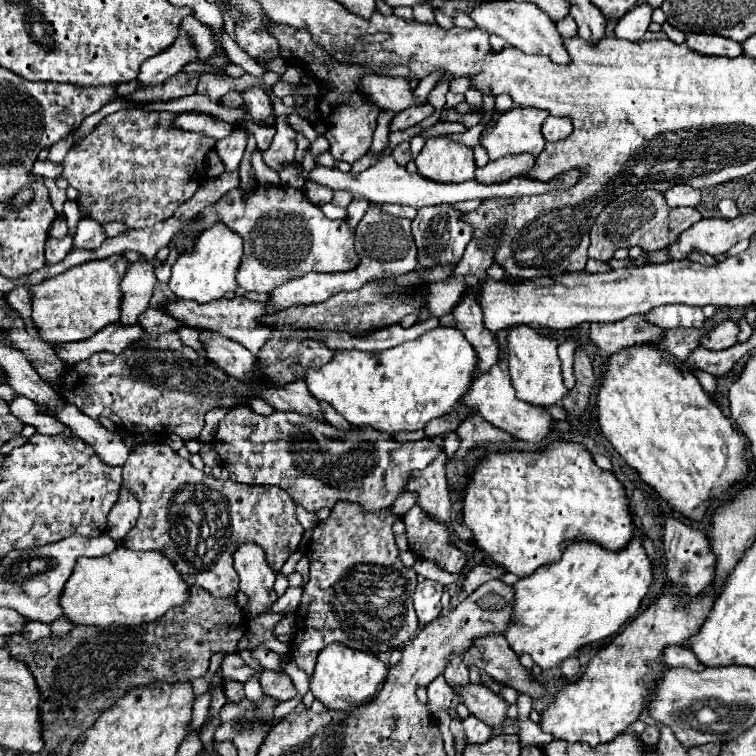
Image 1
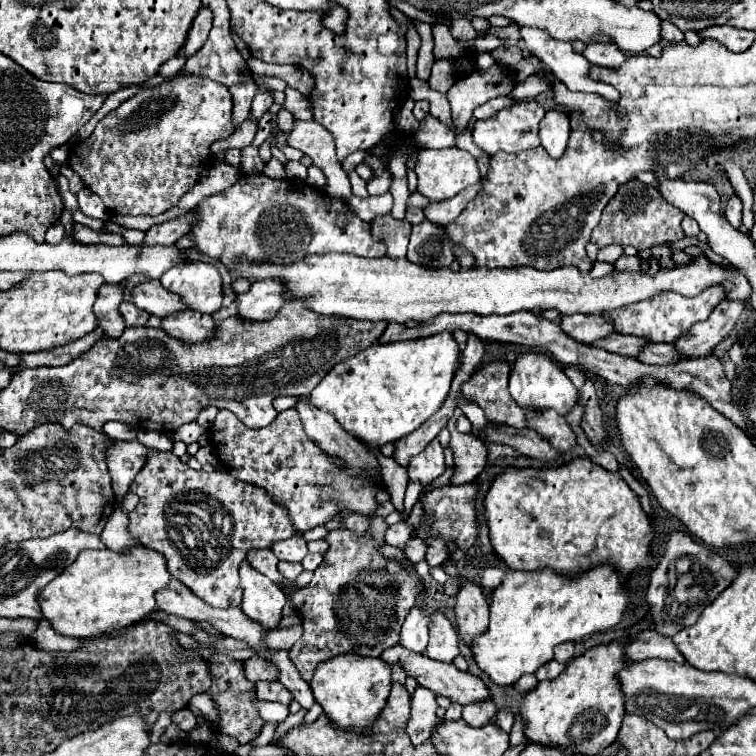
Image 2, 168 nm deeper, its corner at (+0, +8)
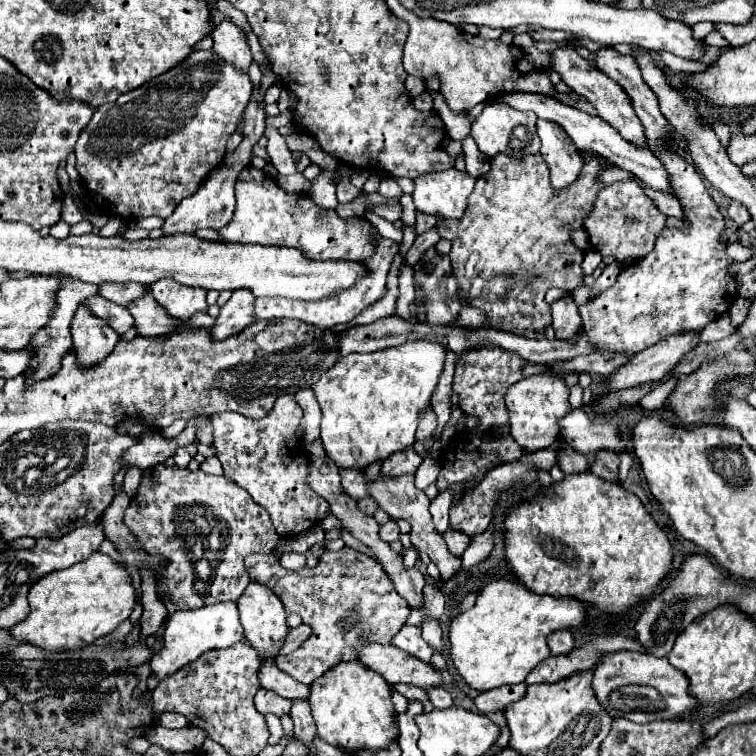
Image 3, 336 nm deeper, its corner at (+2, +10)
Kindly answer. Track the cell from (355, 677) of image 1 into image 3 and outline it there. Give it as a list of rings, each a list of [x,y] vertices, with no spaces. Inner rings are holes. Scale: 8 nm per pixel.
[[[348,661],[328,669],[310,685],[308,701],[316,721],[316,733],[322,741],[346,751],[386,749],[392,737],[398,735],[390,695],[392,687],[388,681],[378,673],[372,673],[372,669],[364,669],[360,661]]]

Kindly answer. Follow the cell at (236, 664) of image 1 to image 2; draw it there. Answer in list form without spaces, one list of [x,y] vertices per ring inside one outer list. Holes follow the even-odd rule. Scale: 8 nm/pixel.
[[[264,657],[246,661],[244,671],[246,671],[246,679],[250,679],[252,683],[256,683],[256,681],[278,681],[278,675],[280,675],[278,667]]]

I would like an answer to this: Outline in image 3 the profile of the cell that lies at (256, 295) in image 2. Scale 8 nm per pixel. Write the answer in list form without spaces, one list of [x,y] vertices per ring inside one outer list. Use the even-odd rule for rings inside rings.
[[[238,289],[232,293],[232,297],[228,299],[228,303],[220,309],[220,315],[216,317],[216,323],[212,327],[212,335],[222,341],[230,335],[240,333],[242,329],[246,329],[246,325],[254,323],[252,321],[252,305],[254,305],[256,297],[252,297],[252,293],[248,293],[248,289]]]

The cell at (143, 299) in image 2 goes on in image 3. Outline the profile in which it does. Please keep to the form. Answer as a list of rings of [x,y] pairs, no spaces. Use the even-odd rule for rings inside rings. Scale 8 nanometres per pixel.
[[[104,283],[98,289],[100,289],[100,297],[114,301],[118,305],[130,305],[132,301],[136,301],[138,297],[144,297],[144,293],[148,293],[146,285],[136,285],[136,283],[128,283],[128,285]]]

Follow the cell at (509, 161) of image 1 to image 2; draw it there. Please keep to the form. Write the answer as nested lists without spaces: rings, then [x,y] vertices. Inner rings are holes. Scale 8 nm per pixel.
[[[482,181],[476,183],[474,187],[468,187],[466,191],[460,191],[454,199],[448,199],[448,201],[440,201],[440,203],[430,203],[426,209],[424,209],[424,215],[428,221],[432,221],[434,225],[440,225],[440,227],[446,227],[450,221],[454,221],[462,209],[474,199],[476,191],[482,189]]]

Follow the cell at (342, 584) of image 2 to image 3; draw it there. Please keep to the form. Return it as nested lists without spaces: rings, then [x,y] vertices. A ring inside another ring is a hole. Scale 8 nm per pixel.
[[[344,547],[340,551],[324,553],[318,561],[318,567],[312,571],[288,571],[278,563],[278,557],[274,555],[248,555],[246,557],[246,569],[250,573],[252,581],[268,585],[284,603],[288,613],[298,613],[302,617],[302,623],[312,627],[312,637],[300,645],[300,649],[292,651],[290,655],[276,657],[276,665],[294,677],[300,683],[310,685],[314,679],[318,679],[322,673],[332,669],[334,665],[342,661],[356,659],[356,649],[364,643],[380,643],[388,645],[390,639],[398,633],[398,629],[406,623],[410,615],[408,603],[396,593],[392,579],[384,573],[380,563],[376,563],[372,557],[362,555],[360,551],[354,551],[350,547]]]

